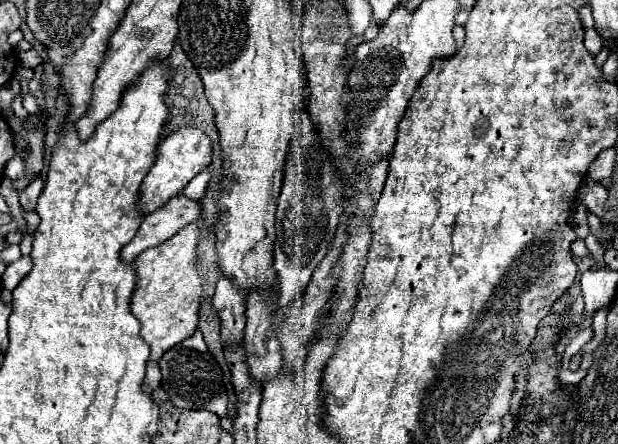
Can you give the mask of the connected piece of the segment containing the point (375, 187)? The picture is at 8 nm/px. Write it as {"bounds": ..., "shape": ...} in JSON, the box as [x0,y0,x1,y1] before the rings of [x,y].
{"bounds":[369,158,389,200],"shape":[[[381,158],[379,162],[373,162],[369,166],[369,192],[371,192],[373,200],[377,200],[383,190],[383,184],[387,178],[387,164],[389,164],[387,158]]]}

